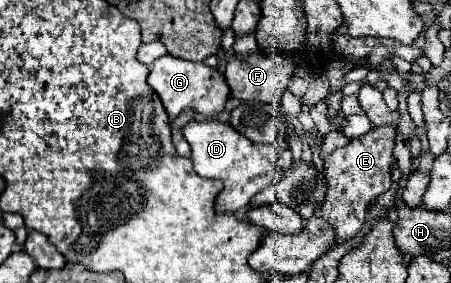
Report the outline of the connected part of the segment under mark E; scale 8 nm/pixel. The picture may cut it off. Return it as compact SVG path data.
M394 127L384 131L374 129L364 137L352 138L346 147L338 148L324 158L324 175L328 181L326 201L322 205L322 217L336 231L336 243L352 239L364 225L368 205L392 187L392 149L394 149Z

